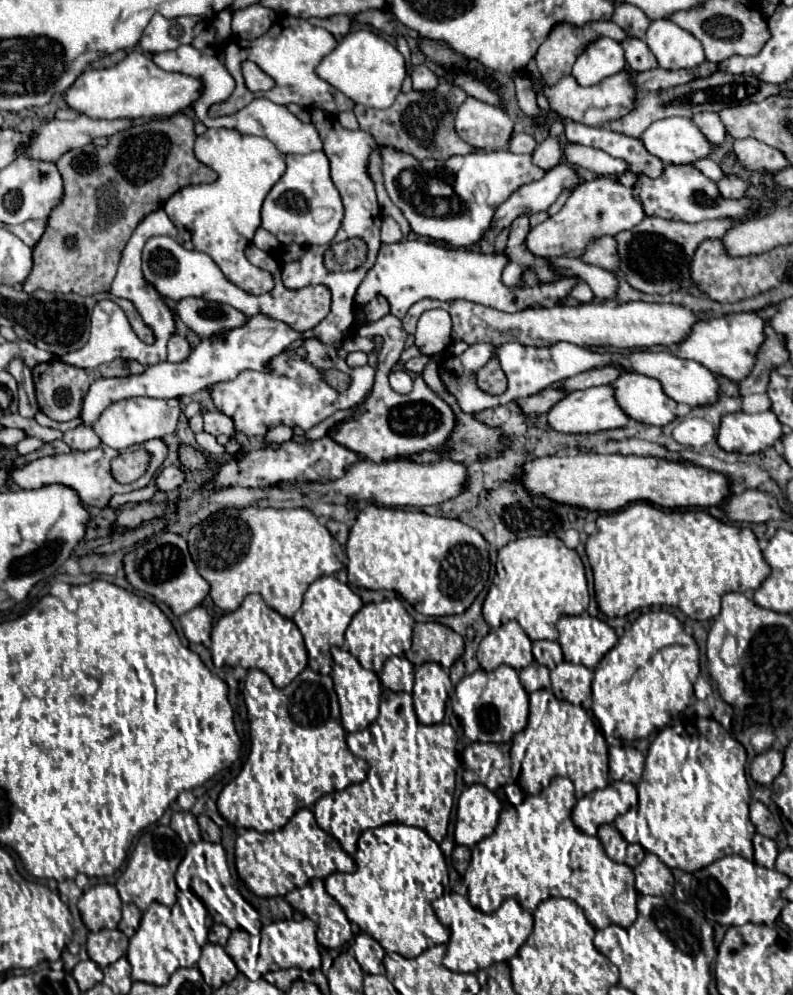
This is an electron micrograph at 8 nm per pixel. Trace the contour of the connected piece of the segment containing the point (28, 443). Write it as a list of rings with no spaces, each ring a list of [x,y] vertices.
[[[25,438],[25,440],[21,440],[15,448],[17,448],[17,452],[19,452],[21,456],[25,456],[25,454],[29,454],[29,452],[39,450],[41,446],[43,446],[41,440],[37,440],[37,438]]]

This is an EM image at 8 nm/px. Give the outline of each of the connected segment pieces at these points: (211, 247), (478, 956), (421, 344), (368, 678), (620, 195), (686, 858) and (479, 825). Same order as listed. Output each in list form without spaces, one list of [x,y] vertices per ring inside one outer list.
[[[209,128],[197,136],[195,156],[213,168],[219,178],[207,186],[185,186],[165,202],[163,210],[177,228],[189,230],[195,250],[209,254],[231,284],[253,296],[269,292],[273,288],[271,274],[249,264],[245,248],[261,226],[259,212],[267,192],[285,172],[285,156],[267,138],[241,136],[227,128]]]
[[[455,892],[444,893],[433,902],[433,910],[437,918],[449,926],[451,938],[447,942],[447,954],[443,958],[443,966],[453,972],[477,972],[495,962],[505,962],[517,954],[521,944],[533,930],[533,916],[525,908],[521,908],[513,898],[505,900],[501,908],[493,914],[483,914],[475,910],[466,895]]]
[[[445,310],[423,312],[417,324],[417,332],[415,332],[415,346],[427,356],[441,354],[445,348],[449,348],[451,346],[449,312]]]
[[[333,646],[331,648],[331,656],[333,656],[333,670],[331,670],[331,678],[335,682],[335,692],[339,696],[339,704],[341,704],[341,724],[347,732],[357,732],[357,730],[365,730],[369,728],[369,724],[375,722],[377,714],[379,714],[379,698],[381,698],[381,682],[377,678],[375,672],[365,670],[355,656],[351,656],[347,650]]]
[[[599,176],[591,182],[577,186],[567,198],[565,206],[543,224],[535,226],[527,236],[527,246],[537,256],[569,256],[581,258],[585,248],[603,236],[615,236],[623,230],[631,230],[645,218],[641,204],[635,200],[631,188],[621,186],[611,176]]]
[[[681,716],[675,718],[669,726],[665,726],[649,746],[643,778],[637,784],[637,806],[627,814],[621,814],[613,822],[613,826],[623,834],[623,838],[627,842],[640,844],[669,868],[679,868],[683,872],[701,870],[703,866],[709,866],[711,862],[727,854],[739,854],[747,860],[753,860],[751,840],[755,834],[755,826],[749,820],[751,794],[745,776],[747,754],[737,740],[731,742],[731,746],[723,746],[723,742],[731,742],[731,736],[713,718]]]
[[[481,784],[463,790],[457,804],[455,842],[473,848],[479,840],[493,834],[501,812],[499,798]]]

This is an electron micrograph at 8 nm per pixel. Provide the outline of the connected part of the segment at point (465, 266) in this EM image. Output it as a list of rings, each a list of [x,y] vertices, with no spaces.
[[[401,240],[395,244],[383,244],[375,266],[365,274],[363,282],[359,284],[359,290],[355,294],[355,302],[367,304],[377,294],[385,296],[391,304],[391,314],[397,318],[403,318],[407,310],[423,300],[469,300],[483,306],[491,306],[501,312],[519,312],[533,304],[551,308],[555,306],[563,296],[571,292],[571,288],[579,282],[577,278],[563,278],[559,282],[551,284],[539,284],[533,272],[525,274],[525,286],[523,288],[507,288],[501,282],[501,272],[507,264],[505,254],[479,254],[465,248],[447,248],[437,246],[433,242],[421,242],[421,240]]]

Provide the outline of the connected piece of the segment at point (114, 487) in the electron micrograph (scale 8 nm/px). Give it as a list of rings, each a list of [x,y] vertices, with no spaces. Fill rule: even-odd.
[[[153,438],[153,440],[147,440],[135,448],[143,448],[147,452],[153,454],[153,460],[149,464],[149,470],[145,472],[145,476],[141,476],[137,482],[133,484],[119,484],[113,480],[111,476],[111,460],[119,454],[117,450],[109,448],[107,444],[101,444],[97,446],[95,450],[87,450],[87,452],[69,452],[69,454],[55,454],[55,456],[45,456],[45,458],[39,458],[39,460],[33,460],[29,462],[25,468],[21,470],[13,470],[11,472],[11,480],[15,484],[19,484],[21,488],[25,490],[35,490],[39,486],[49,486],[49,484],[61,484],[61,486],[67,486],[67,488],[73,488],[77,494],[79,494],[79,500],[85,504],[85,506],[97,506],[97,508],[105,508],[107,502],[111,500],[111,496],[115,494],[127,494],[127,492],[133,492],[133,490],[139,490],[143,486],[147,486],[149,482],[153,482],[153,478],[157,476],[157,472],[161,470],[165,458],[167,458],[167,444],[163,442],[163,438]]]

